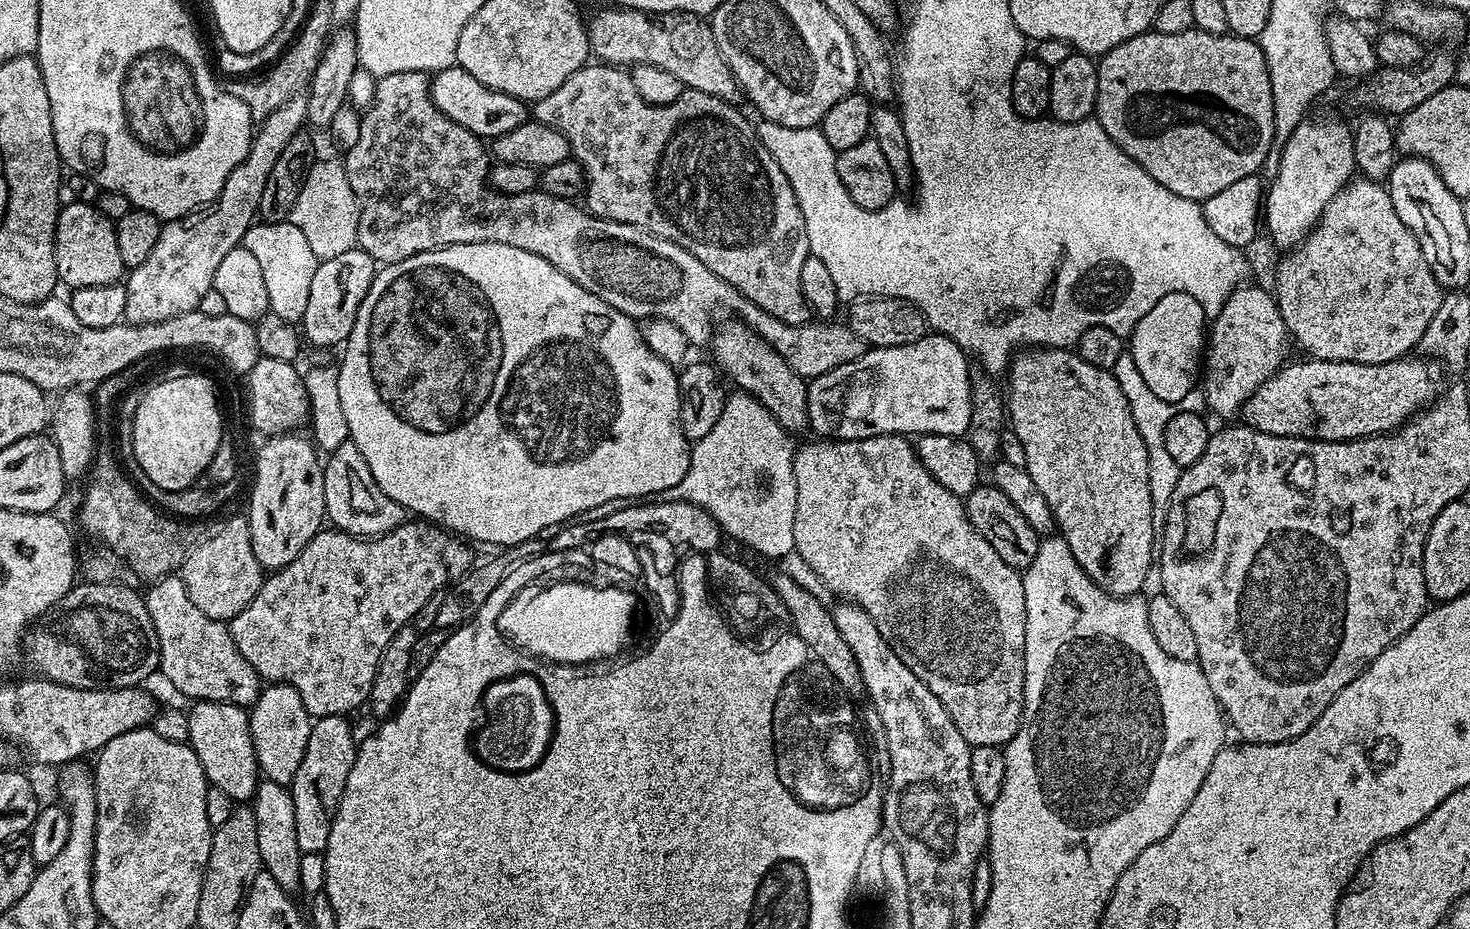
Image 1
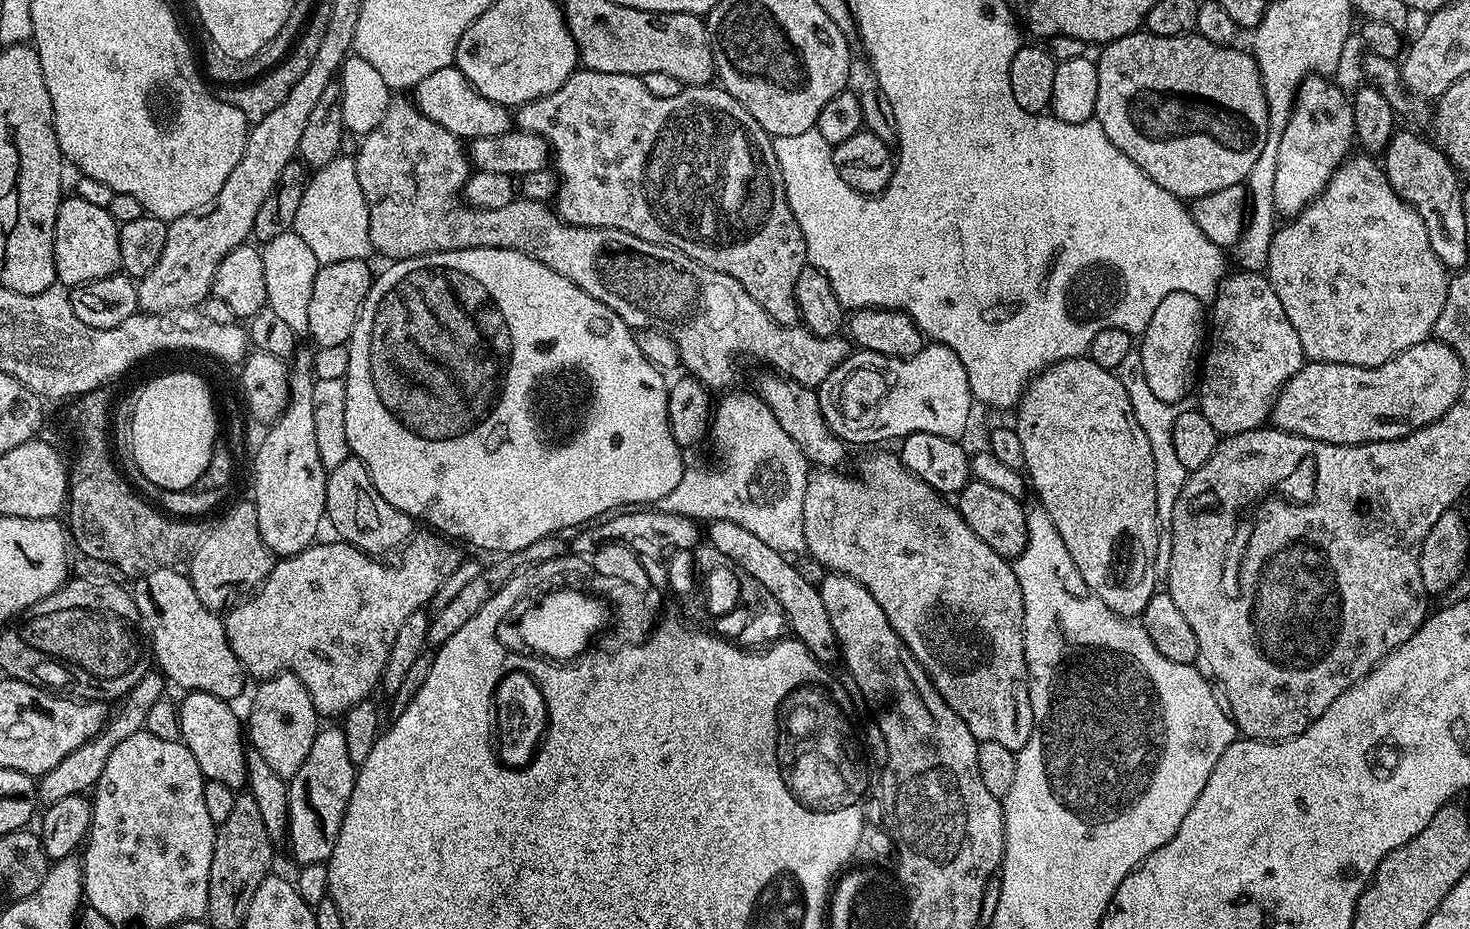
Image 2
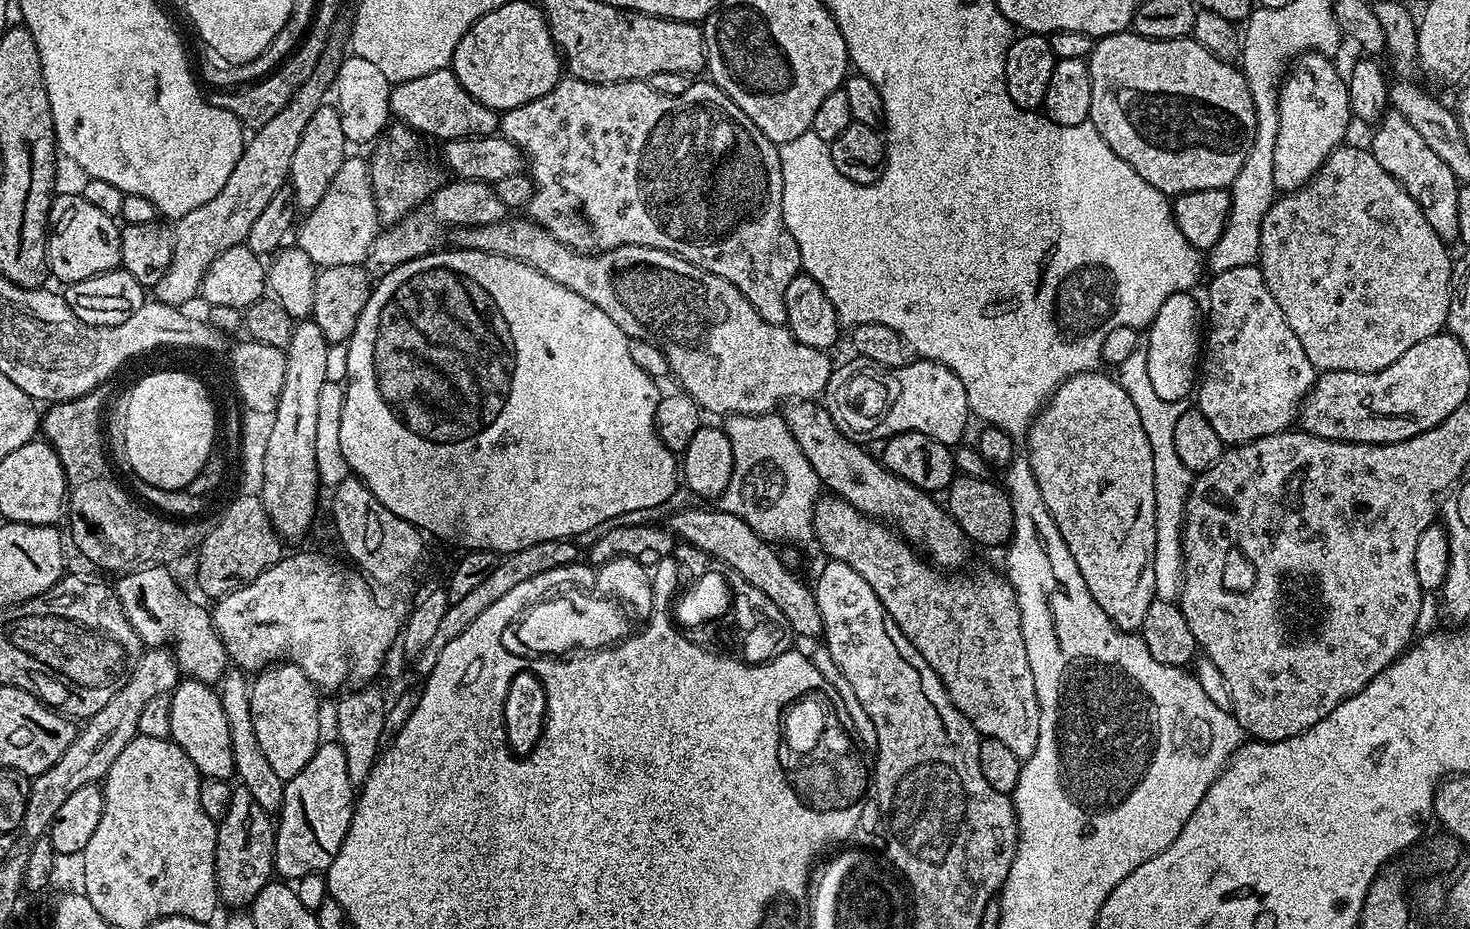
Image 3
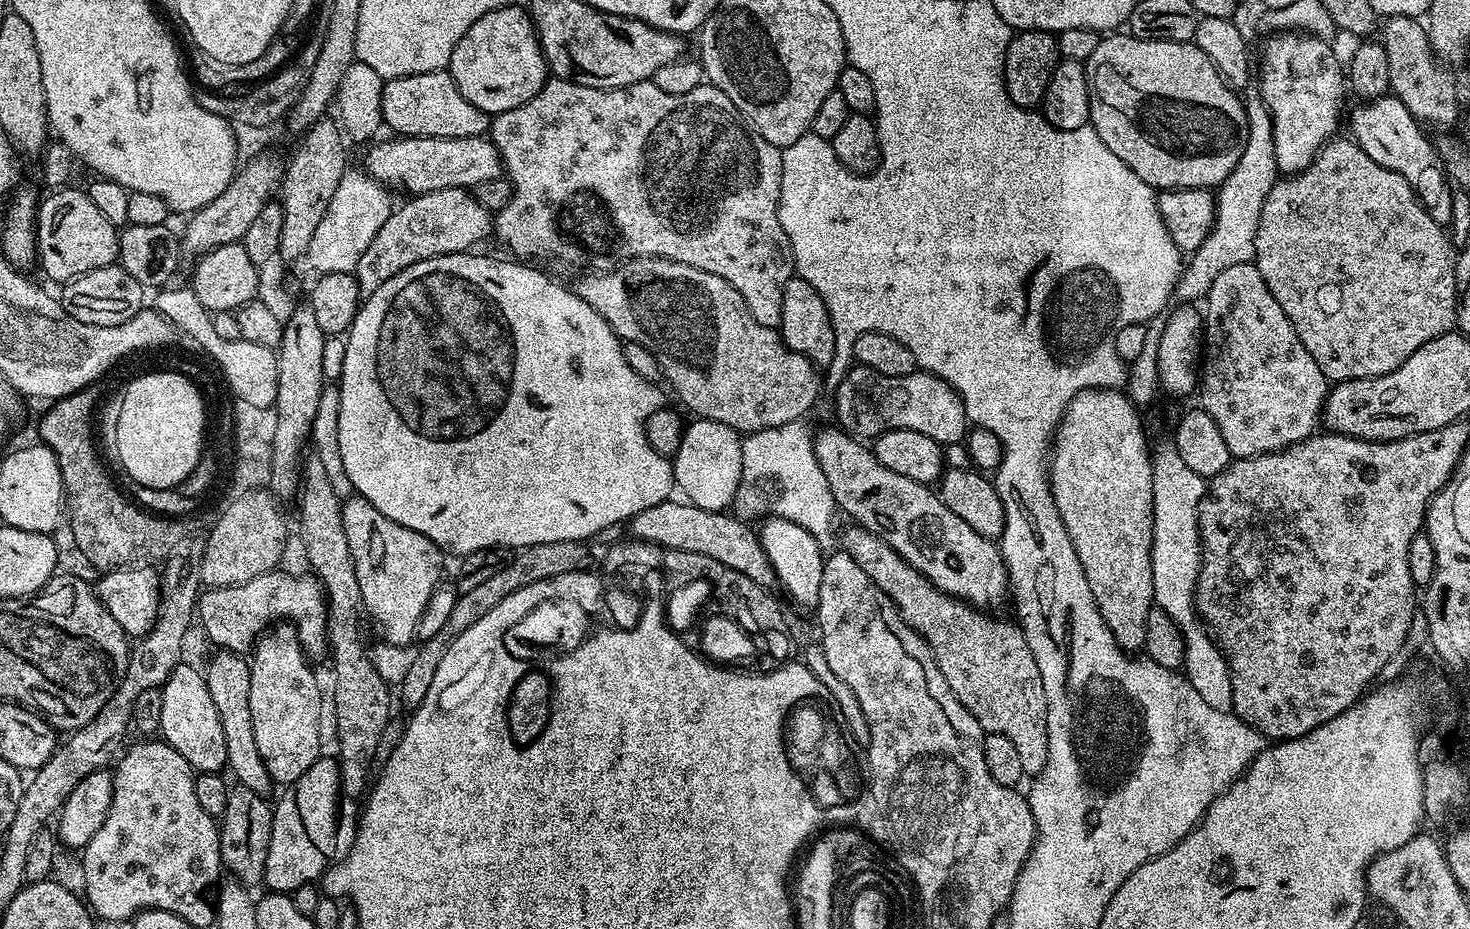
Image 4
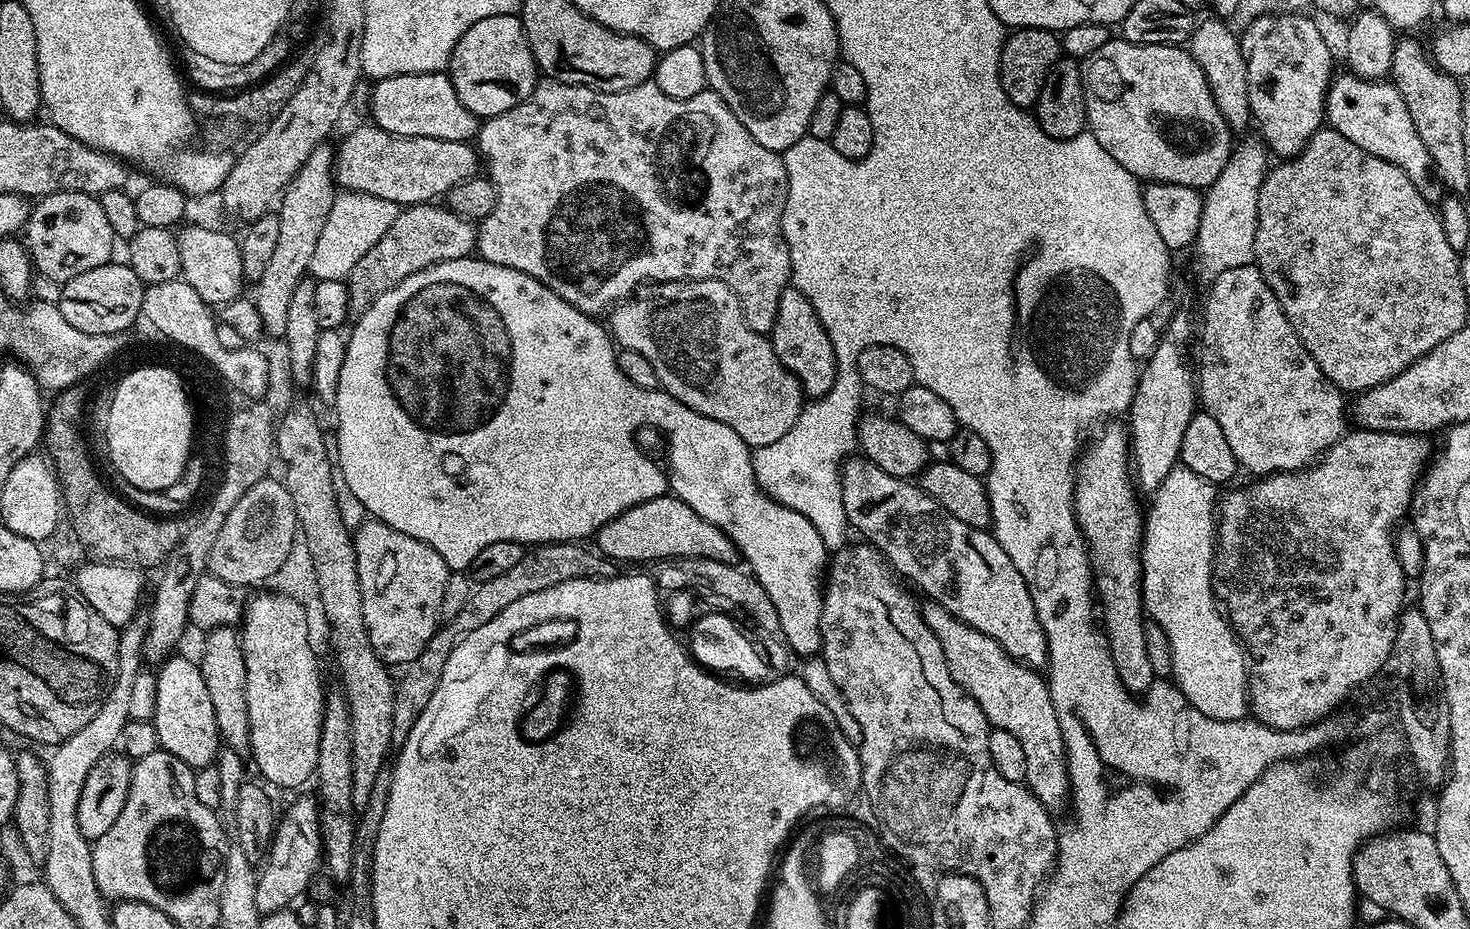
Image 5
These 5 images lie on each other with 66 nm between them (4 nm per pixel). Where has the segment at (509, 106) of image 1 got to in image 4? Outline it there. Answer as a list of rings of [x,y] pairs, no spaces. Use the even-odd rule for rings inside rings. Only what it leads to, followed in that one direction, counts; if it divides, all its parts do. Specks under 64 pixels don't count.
[[[446,70],[399,76],[384,85],[381,114],[383,123],[392,127],[397,137],[429,136],[430,138],[470,138],[489,131],[489,113],[478,110],[474,102],[466,102]]]

